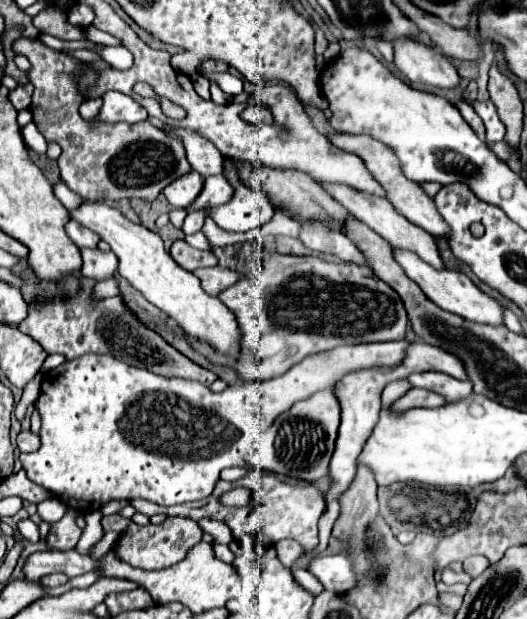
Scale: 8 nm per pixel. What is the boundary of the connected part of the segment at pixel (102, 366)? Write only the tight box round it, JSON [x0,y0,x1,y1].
[20,340,408,514]

